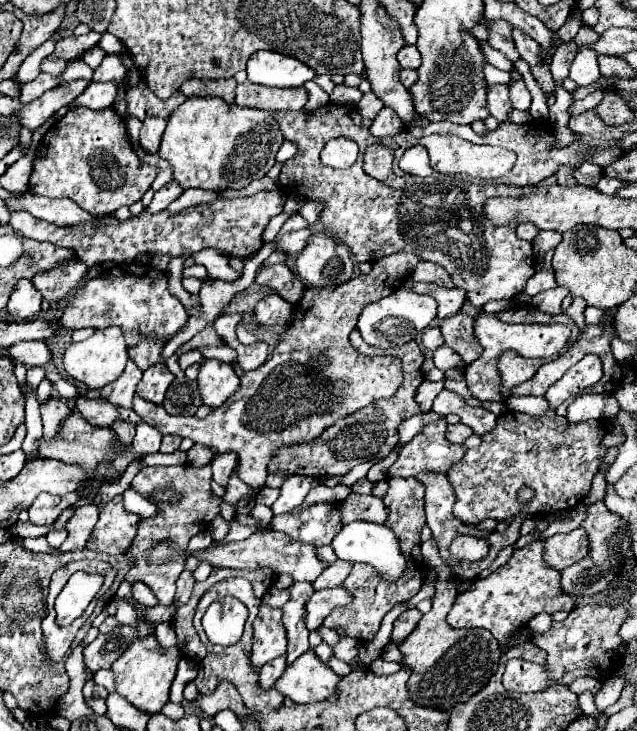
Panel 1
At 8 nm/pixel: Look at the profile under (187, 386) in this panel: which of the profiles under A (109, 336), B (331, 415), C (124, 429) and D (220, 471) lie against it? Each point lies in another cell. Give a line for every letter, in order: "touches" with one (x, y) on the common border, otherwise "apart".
A: apart
B: touches (175, 414)
C: apart
D: apart

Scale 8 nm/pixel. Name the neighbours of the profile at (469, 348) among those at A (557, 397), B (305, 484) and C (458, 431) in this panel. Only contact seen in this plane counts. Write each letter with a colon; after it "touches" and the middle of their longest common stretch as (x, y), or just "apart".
A: apart
B: apart
C: apart

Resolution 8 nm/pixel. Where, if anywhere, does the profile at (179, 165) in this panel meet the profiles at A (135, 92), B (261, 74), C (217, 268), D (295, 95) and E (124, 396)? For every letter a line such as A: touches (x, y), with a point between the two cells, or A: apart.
A: touches (176, 107)
B: apart
C: apart
D: touches (253, 107)
E: apart

